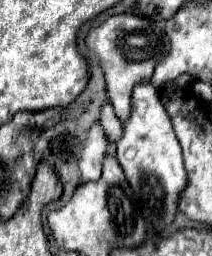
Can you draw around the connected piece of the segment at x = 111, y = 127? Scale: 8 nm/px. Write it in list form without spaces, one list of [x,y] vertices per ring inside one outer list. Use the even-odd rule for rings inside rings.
[[[109,102],[105,106],[101,106],[101,118],[97,122],[103,128],[109,144],[113,144],[113,142],[117,142],[117,138],[121,138],[121,122],[113,114],[113,106]]]

